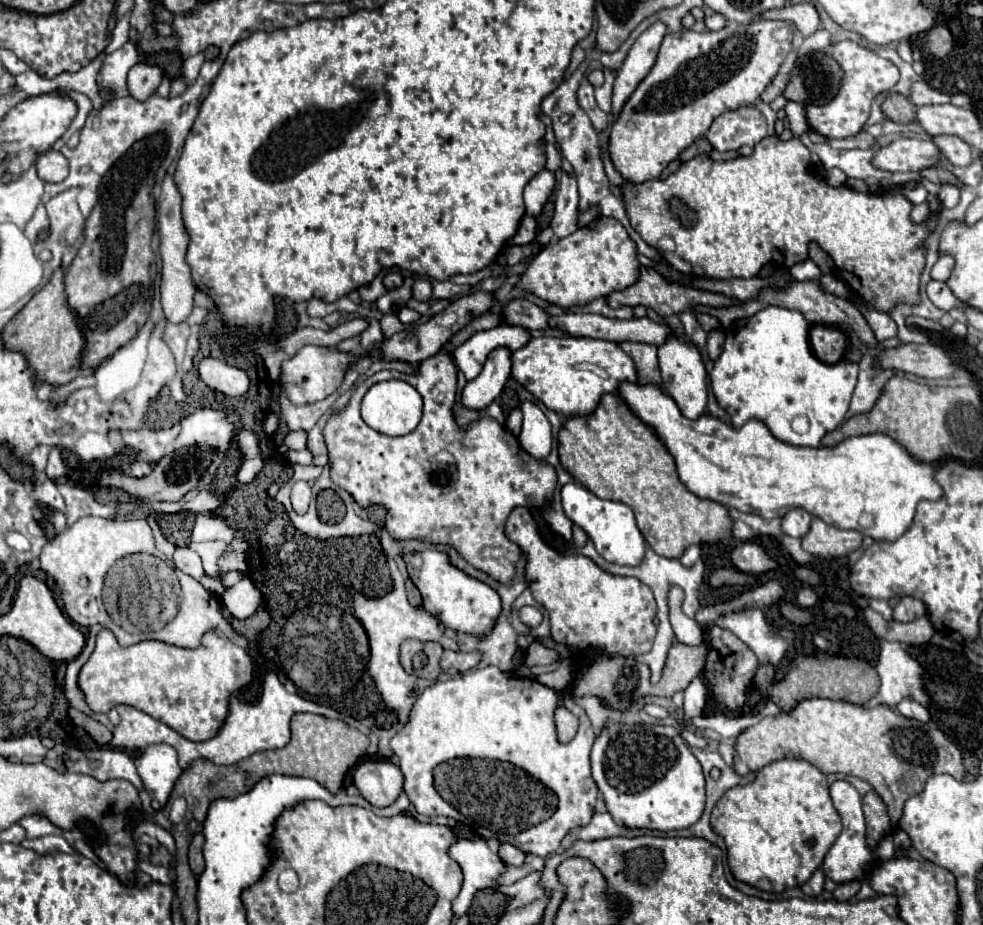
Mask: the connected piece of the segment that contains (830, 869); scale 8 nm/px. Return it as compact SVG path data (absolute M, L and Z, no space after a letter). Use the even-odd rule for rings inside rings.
M836 780L830 784L830 796L832 796L832 802L834 802L834 808L838 810L840 818L842 818L842 832L840 836L836 838L836 842L830 846L830 850L826 852L824 856L824 862L822 862L822 872L832 878L834 882L842 884L842 882L850 882L854 878L862 878L866 874L866 870L870 868L870 862L872 862L872 854L870 850L866 848L866 840L864 840L864 830L866 830L866 824L864 824L864 814L862 814L862 802L860 802L860 794L856 792L856 788L846 782L846 780Z

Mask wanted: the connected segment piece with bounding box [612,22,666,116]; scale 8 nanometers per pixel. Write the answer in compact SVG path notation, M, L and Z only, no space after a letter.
M662 22L652 24L630 48L626 60L622 62L616 82L614 82L614 96L612 96L612 112L614 116L620 112L624 102L630 98L632 90L640 84L644 74L654 66L660 42L666 34L666 26Z

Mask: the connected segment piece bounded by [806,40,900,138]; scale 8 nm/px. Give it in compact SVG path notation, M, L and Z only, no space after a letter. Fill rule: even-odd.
M844 40L844 42L834 44L832 58L840 64L840 68L844 72L840 88L828 104L824 104L824 106L808 104L806 118L808 118L810 128L826 138L850 138L850 136L856 136L862 130L862 126L866 124L866 120L870 116L872 100L878 94L888 92L896 86L896 82L900 80L900 70L890 60L880 58L872 50L860 46L852 40Z

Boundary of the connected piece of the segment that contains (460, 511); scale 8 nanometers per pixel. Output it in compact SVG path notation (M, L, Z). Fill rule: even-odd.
M434 354L420 366L422 368L416 376L404 376L408 378L406 382L410 382L424 398L424 416L414 432L390 438L366 426L366 422L360 418L360 400L372 386L372 378L358 384L350 404L340 414L328 420L324 438L330 458L330 478L342 490L352 494L352 498L362 508L368 508L370 504L382 504L388 510L386 530L390 532L390 536L398 540L428 538L428 542L434 544L452 544L474 568L508 584L514 576L514 564L522 552L514 542L506 538L504 522L510 510L516 506L542 506L552 496L558 484L556 472L546 462L534 460L526 450L522 450L516 436L512 432L506 434L506 430L492 418L478 420L466 432L454 424L452 406L456 398L456 366L452 364L450 356ZM434 470L450 470L450 480L444 486L434 484L430 476Z

